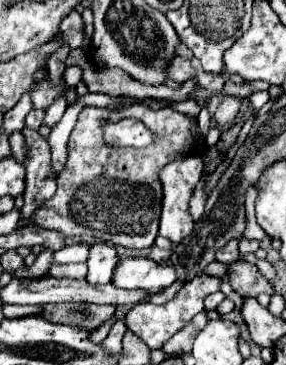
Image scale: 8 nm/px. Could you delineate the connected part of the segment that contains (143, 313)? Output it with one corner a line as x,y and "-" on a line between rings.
199,275
199,277
195,277
193,281
185,283
185,285
181,287
181,291
179,291
171,301
167,301
167,303
163,303
163,305
135,305
135,307
127,313
127,325
129,325
129,329
131,329
139,339
143,339
151,349
161,349
179,329
183,329
197,313
203,311
203,299
205,299
209,293
219,291
219,285
221,285
221,279

